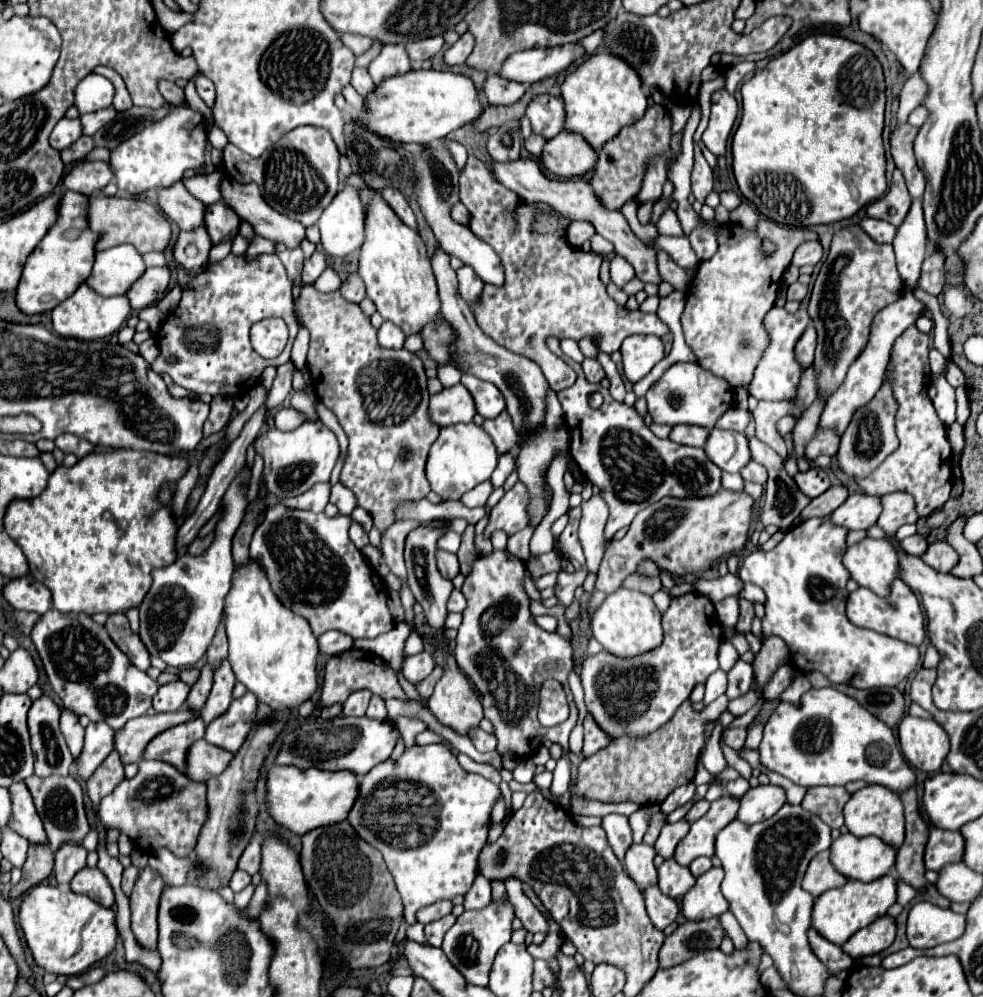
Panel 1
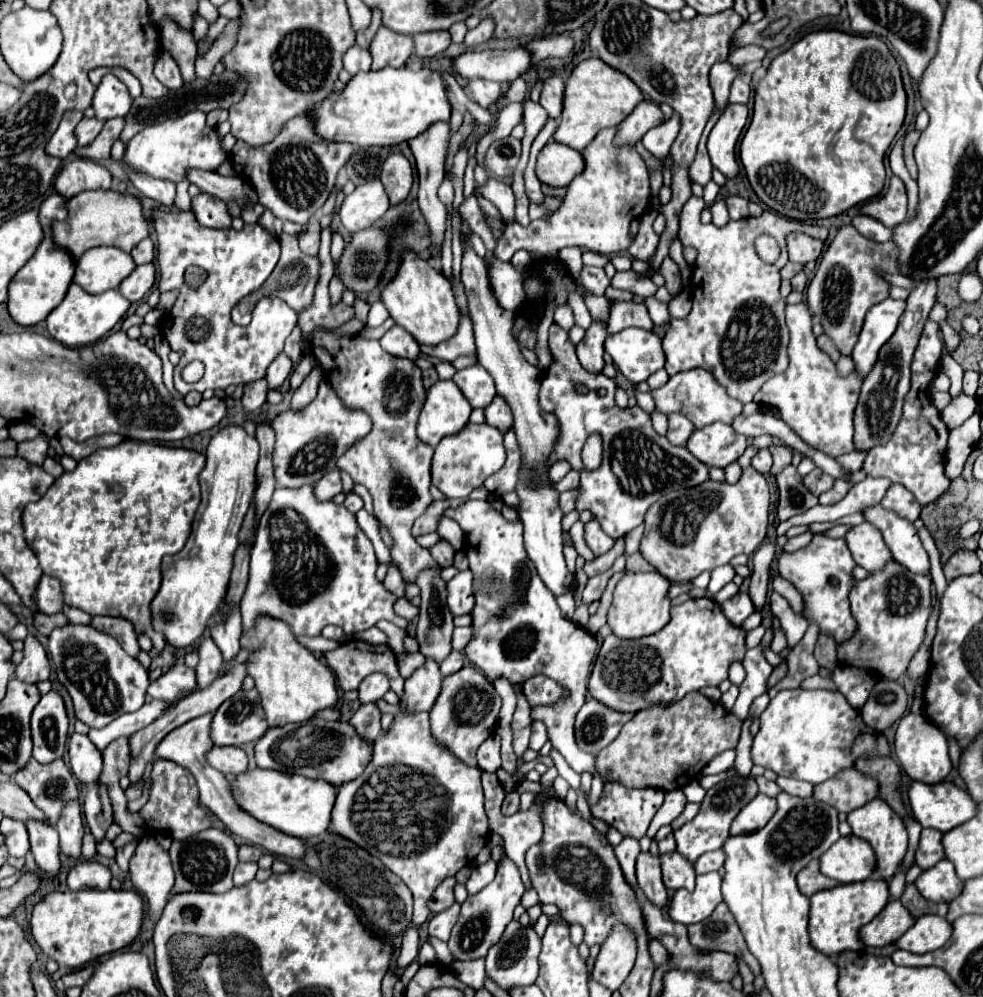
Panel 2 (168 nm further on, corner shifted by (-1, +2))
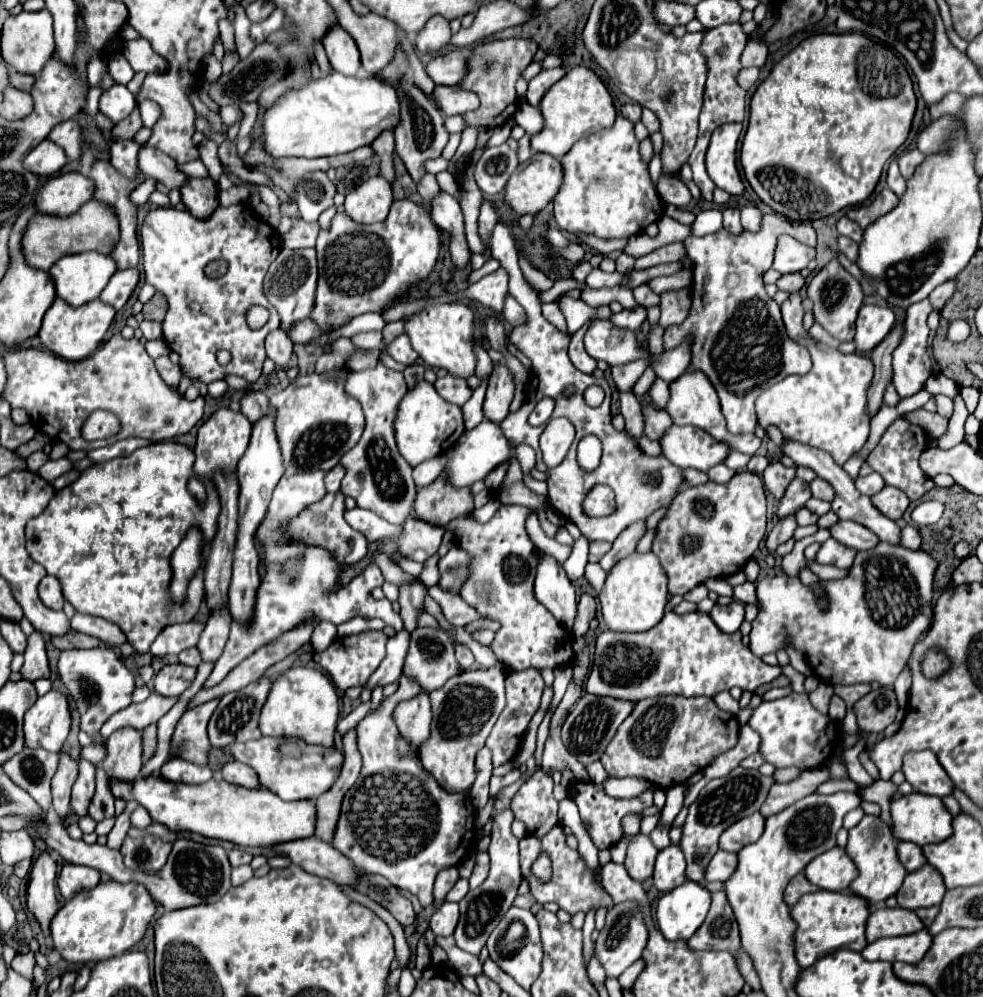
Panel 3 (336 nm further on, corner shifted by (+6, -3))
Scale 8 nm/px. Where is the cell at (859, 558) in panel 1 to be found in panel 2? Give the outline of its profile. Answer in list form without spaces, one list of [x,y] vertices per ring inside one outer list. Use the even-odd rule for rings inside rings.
[[[862,523],[862,525],[852,527],[846,533],[846,543],[852,551],[854,561],[860,567],[864,567],[868,573],[880,571],[888,563],[888,559],[892,557],[888,551],[888,545],[884,543],[882,533],[870,523]]]

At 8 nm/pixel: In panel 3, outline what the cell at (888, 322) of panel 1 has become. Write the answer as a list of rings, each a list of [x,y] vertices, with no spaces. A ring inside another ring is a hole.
[[[865,304],[857,316],[857,328],[855,328],[857,352],[865,354],[873,350],[889,334],[893,324],[895,324],[895,314],[889,306]]]

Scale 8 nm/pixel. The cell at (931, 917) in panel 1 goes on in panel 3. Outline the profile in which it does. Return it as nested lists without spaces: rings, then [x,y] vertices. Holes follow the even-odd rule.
[[[923,928],[915,934],[897,936],[897,938],[881,938],[873,944],[867,944],[867,948],[861,952],[865,960],[887,960],[887,962],[907,962],[917,964],[923,960],[923,956],[929,952],[933,944],[933,936]]]

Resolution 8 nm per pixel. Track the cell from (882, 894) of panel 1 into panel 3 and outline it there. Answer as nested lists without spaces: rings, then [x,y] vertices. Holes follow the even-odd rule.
[[[819,890],[813,894],[805,894],[793,908],[791,916],[797,922],[795,932],[795,956],[801,968],[809,968],[817,958],[833,950],[853,950],[861,952],[867,946],[865,940],[865,920],[869,916],[869,902],[853,892],[827,892]]]

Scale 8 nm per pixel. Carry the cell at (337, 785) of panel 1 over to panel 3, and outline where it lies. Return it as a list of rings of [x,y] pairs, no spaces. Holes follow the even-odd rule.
[[[149,776],[149,778],[137,778],[133,782],[121,782],[121,780],[111,780],[111,790],[119,798],[135,798],[141,806],[145,806],[155,822],[165,824],[169,830],[189,830],[197,832],[207,838],[215,840],[227,840],[233,844],[241,846],[273,846],[281,842],[291,842],[299,838],[309,838],[315,834],[315,824],[317,824],[317,810],[311,800],[295,800],[295,802],[285,802],[271,790],[259,786],[259,788],[245,788],[239,784],[231,782],[203,782],[203,784],[169,784],[159,776]]]

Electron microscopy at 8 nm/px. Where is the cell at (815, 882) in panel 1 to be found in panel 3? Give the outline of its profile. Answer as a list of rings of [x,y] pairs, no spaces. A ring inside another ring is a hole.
[[[801,872],[801,874],[797,874],[791,882],[789,882],[789,886],[787,886],[787,890],[785,890],[785,902],[789,904],[789,906],[793,906],[803,894],[809,894],[809,892],[817,892],[819,888],[815,886],[815,884],[811,884],[807,878],[805,878],[805,874]]]

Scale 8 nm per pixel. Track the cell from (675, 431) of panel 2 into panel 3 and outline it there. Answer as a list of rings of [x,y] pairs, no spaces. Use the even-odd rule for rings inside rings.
[[[643,408],[643,416],[645,416],[645,434],[651,440],[659,440],[665,436],[665,430],[669,430],[673,426],[673,420],[669,418],[669,414],[665,410],[657,410],[657,408]]]

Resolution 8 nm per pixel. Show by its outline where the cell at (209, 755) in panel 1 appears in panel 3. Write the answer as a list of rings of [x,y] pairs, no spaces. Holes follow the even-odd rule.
[[[231,760],[231,762],[227,762],[227,764],[221,766],[221,772],[223,772],[223,778],[227,782],[239,784],[239,786],[249,786],[249,788],[257,788],[259,786],[255,770],[249,768],[249,766],[245,766],[243,762]]]

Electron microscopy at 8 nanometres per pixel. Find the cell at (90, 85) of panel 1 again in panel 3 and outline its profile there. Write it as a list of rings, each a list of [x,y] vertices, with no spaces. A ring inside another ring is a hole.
[[[117,84],[117,86],[111,86],[109,90],[105,90],[99,100],[99,112],[103,116],[107,116],[113,124],[127,118],[135,110],[135,106],[137,104],[135,104],[133,94],[123,84]]]

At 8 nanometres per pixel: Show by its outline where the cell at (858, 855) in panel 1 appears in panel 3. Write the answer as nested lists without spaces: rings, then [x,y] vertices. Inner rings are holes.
[[[839,846],[813,858],[803,872],[809,878],[809,882],[833,892],[847,892],[849,884],[857,878],[855,862]]]

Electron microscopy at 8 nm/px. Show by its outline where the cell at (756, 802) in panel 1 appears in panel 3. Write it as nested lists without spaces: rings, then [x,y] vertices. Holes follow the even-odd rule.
[[[755,812],[751,816],[737,820],[721,834],[719,848],[727,852],[737,852],[741,846],[759,840],[759,836],[763,834],[763,824],[765,824],[765,818],[761,812]]]

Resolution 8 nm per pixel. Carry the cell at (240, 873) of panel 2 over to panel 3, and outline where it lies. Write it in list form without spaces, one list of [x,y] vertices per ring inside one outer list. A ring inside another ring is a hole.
[[[239,866],[239,868],[233,868],[231,884],[233,886],[241,886],[241,884],[245,884],[251,878],[253,878],[253,868],[251,866]]]

